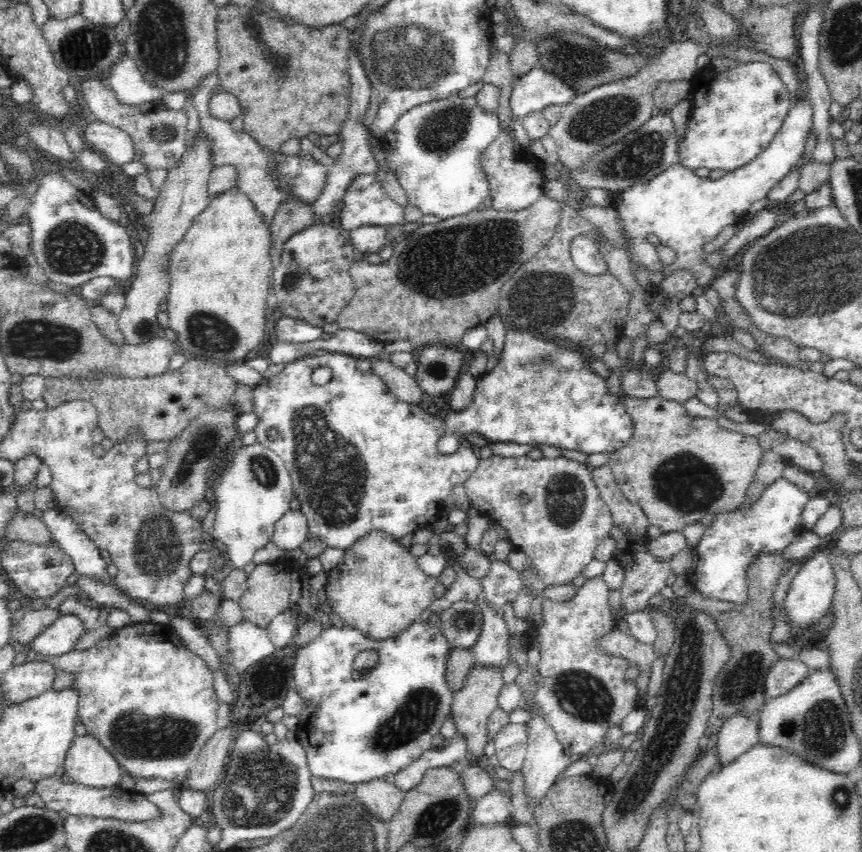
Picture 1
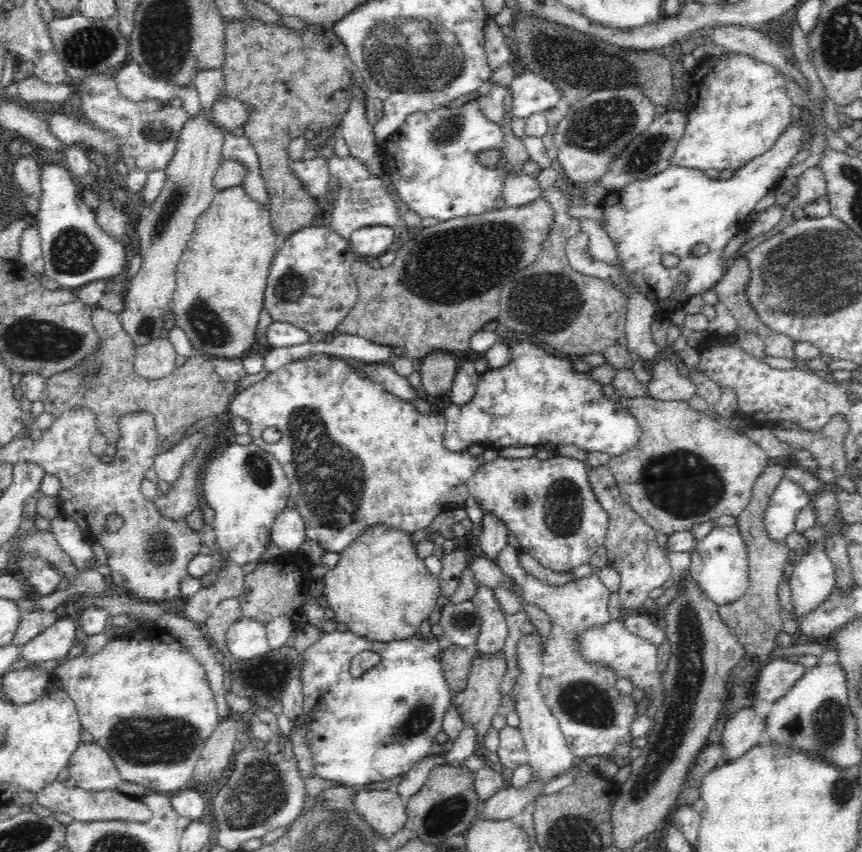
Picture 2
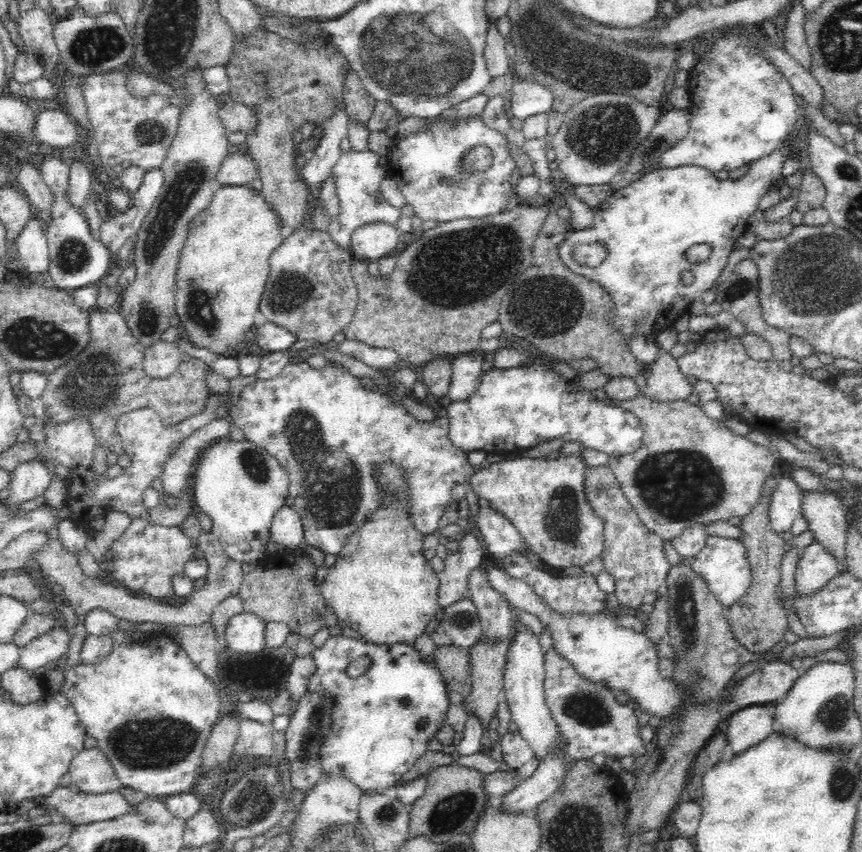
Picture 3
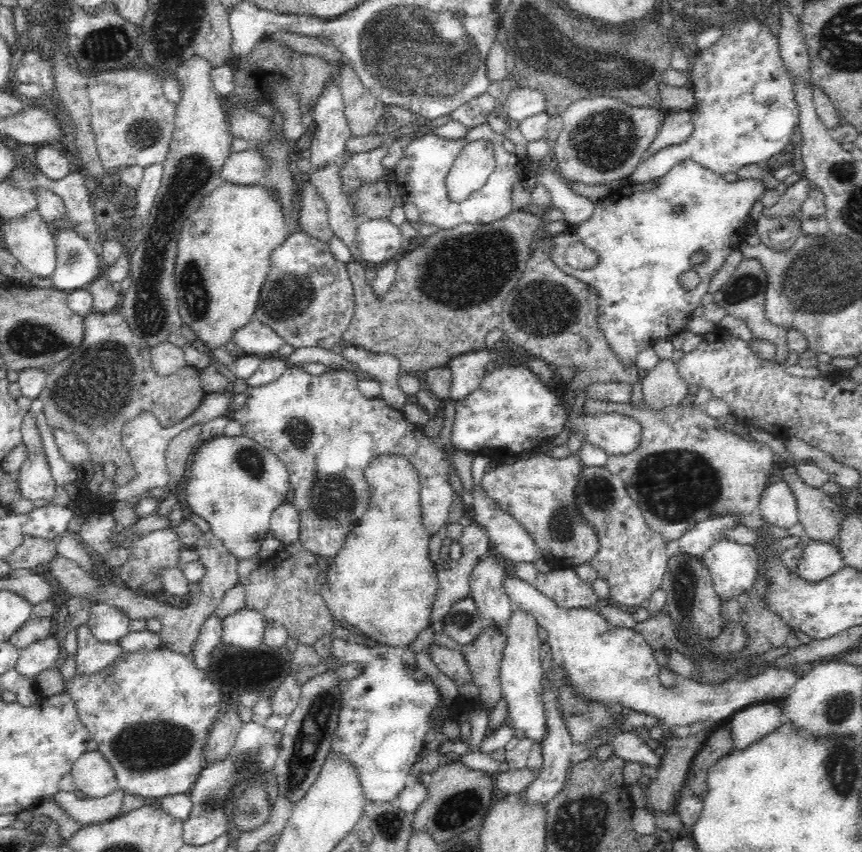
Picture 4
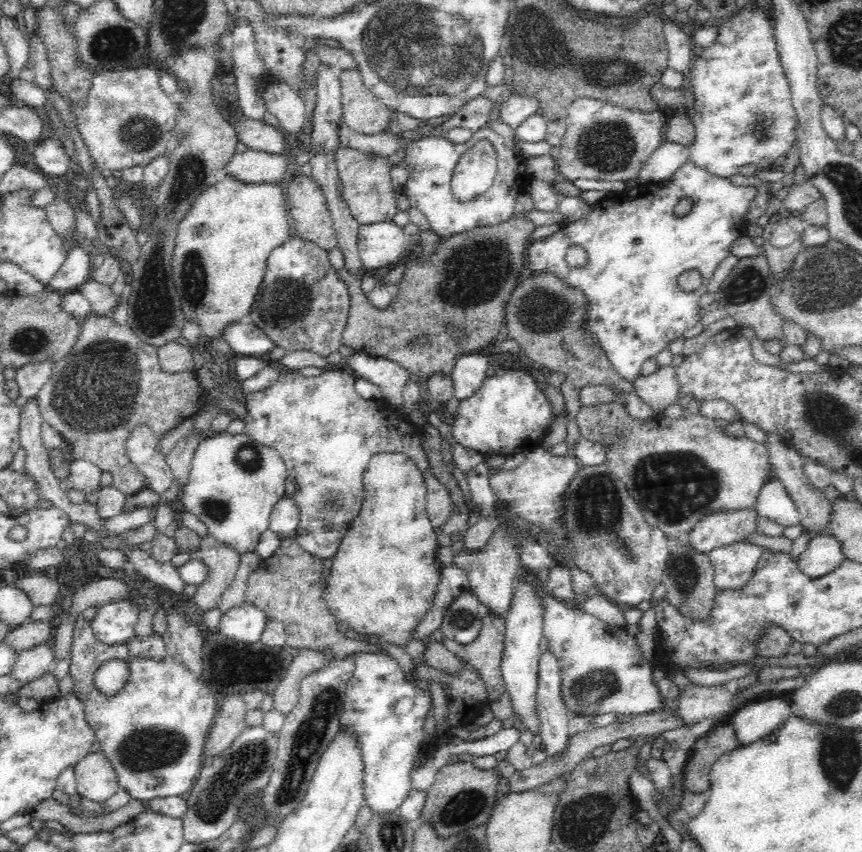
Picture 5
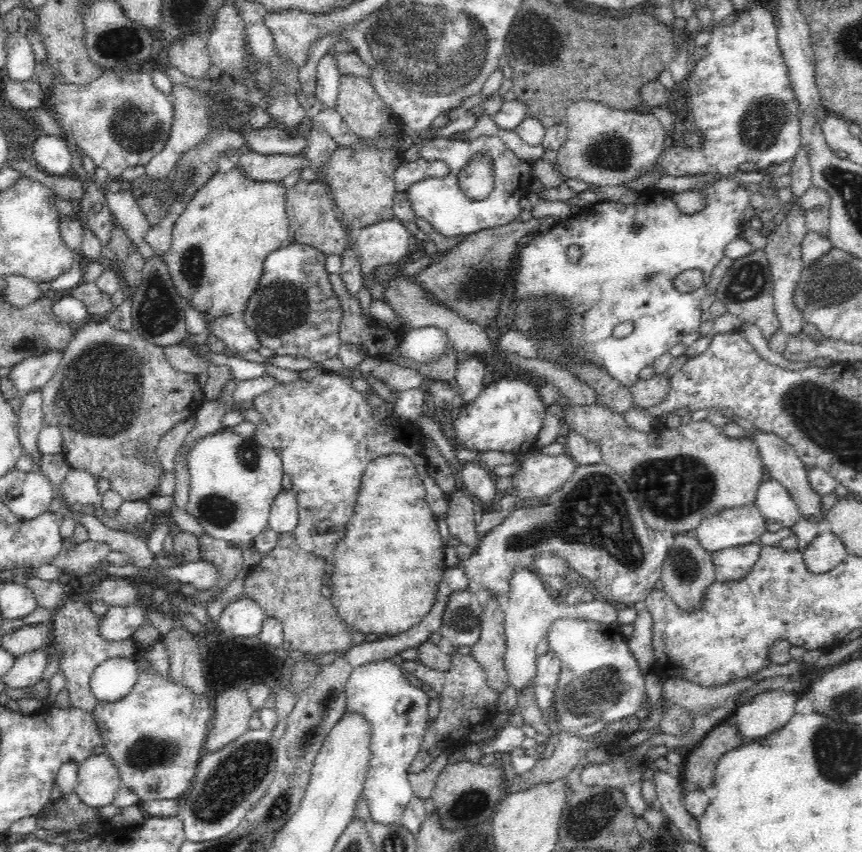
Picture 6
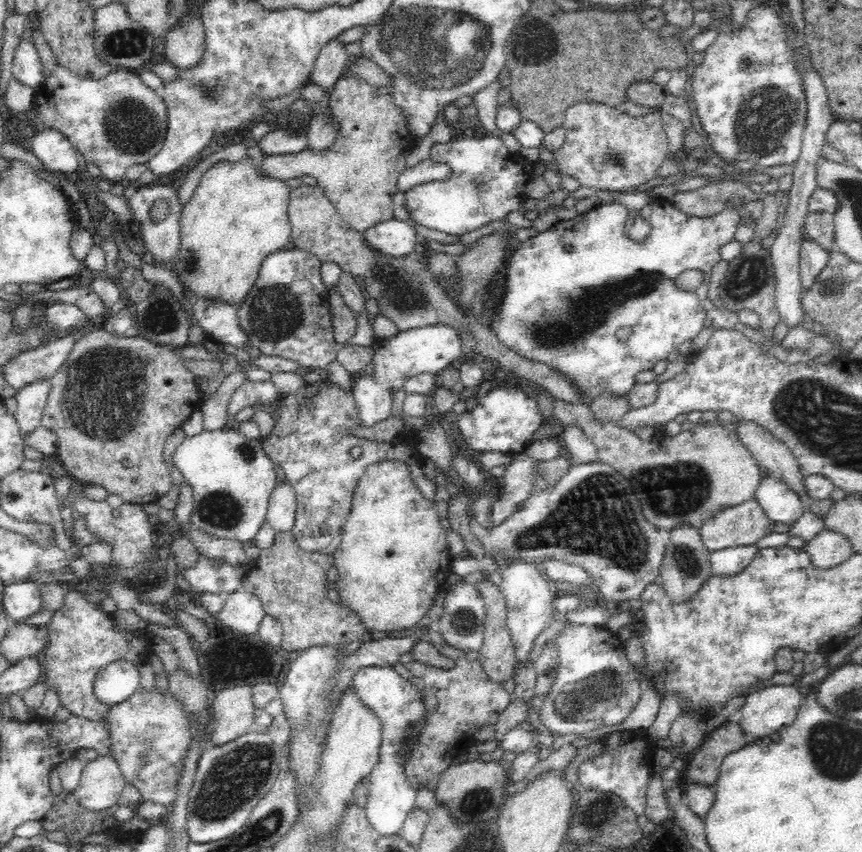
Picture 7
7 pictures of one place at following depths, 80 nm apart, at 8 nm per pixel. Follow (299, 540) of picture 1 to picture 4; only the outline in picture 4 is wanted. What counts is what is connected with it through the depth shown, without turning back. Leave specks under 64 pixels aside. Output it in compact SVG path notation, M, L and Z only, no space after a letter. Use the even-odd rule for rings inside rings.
M280 503L271 516L269 530L273 536L286 546L299 540L300 517L298 509L292 503Z

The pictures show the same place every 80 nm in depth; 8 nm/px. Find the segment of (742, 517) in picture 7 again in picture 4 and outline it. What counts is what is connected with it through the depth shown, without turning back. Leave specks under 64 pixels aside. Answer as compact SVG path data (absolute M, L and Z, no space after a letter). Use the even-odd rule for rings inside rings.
M726 515L720 518L706 519L691 525L677 539L677 550L686 555L702 556L714 542L726 540L726 530L730 530L734 526L740 526L738 517L740 515Z

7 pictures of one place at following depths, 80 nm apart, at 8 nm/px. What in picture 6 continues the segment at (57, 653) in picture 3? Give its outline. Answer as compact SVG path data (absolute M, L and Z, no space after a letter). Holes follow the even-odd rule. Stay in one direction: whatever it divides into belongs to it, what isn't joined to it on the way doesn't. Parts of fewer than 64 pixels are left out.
M49 647L24 653L14 662L12 669L2 677L8 689L26 689L35 686L42 680L42 675L50 662Z

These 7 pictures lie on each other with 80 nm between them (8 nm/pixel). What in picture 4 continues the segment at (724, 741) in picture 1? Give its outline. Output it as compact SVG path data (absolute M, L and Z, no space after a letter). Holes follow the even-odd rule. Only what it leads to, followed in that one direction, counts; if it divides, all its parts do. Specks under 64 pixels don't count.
M779 702L756 703L740 709L729 717L728 727L734 748L744 750L780 726Z

